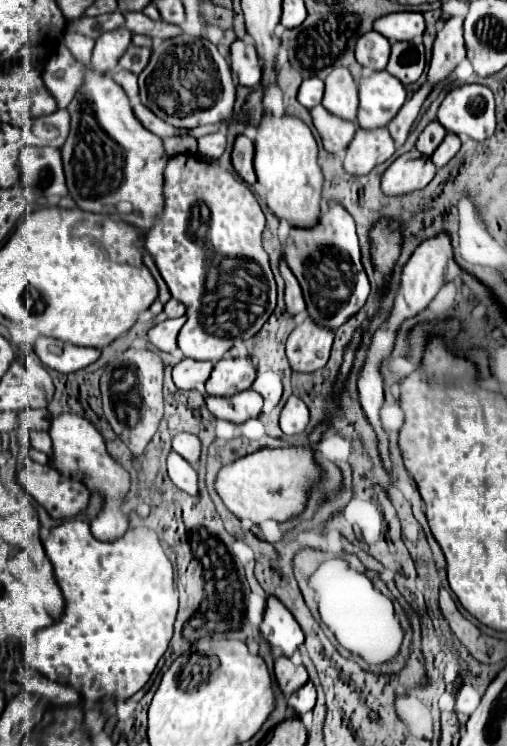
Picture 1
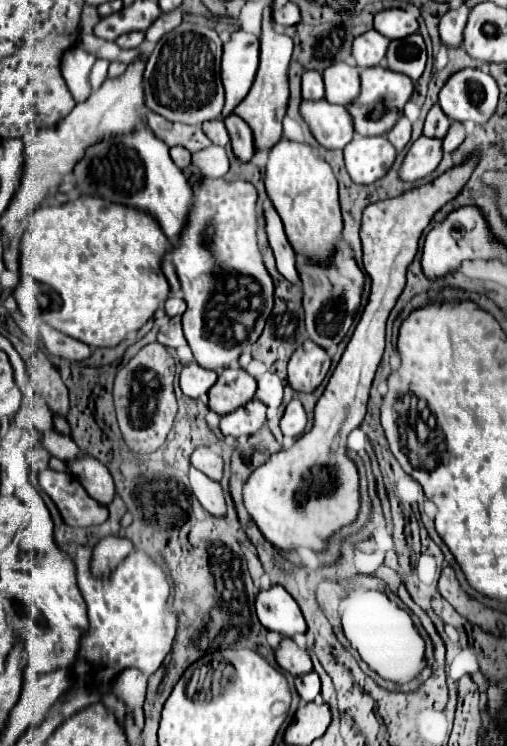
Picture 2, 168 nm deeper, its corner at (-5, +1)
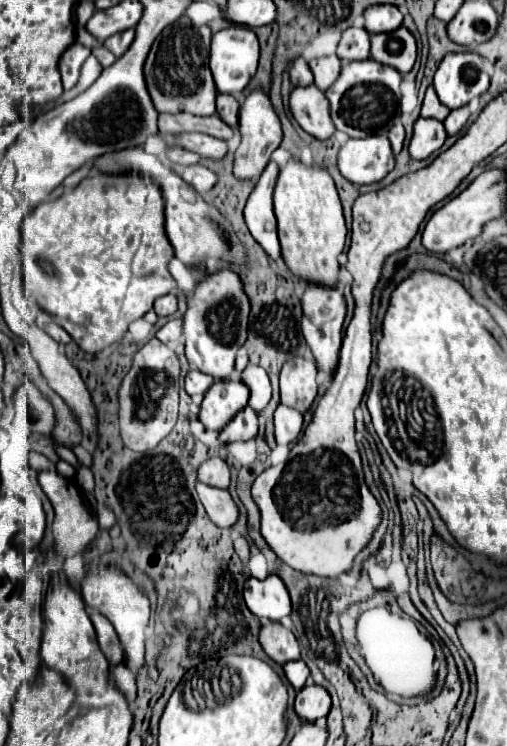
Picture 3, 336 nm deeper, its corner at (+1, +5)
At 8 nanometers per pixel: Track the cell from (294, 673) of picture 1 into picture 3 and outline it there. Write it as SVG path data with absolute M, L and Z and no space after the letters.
M269 622L261 628L259 642L265 650L265 654L275 660L277 664L287 664L293 660L299 660L299 644L293 636L293 632L285 630L279 622Z

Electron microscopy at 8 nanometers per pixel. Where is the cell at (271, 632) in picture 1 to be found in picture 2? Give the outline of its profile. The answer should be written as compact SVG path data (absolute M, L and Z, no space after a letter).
M271 586L269 590L261 590L255 598L255 610L259 622L273 632L279 632L281 636L293 636L297 632L305 632L305 620L303 614L293 600L293 596L281 588Z

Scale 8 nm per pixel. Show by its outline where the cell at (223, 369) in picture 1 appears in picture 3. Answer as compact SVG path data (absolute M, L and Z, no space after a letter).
M219 380L203 398L199 420L207 430L221 430L237 410L245 408L249 400L249 388L243 382Z

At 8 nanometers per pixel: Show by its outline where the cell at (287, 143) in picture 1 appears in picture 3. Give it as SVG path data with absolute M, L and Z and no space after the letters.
M289 158L279 168L273 194L275 216L279 224L279 240L283 260L301 280L319 280L319 284L337 284L339 254L345 246L345 220L335 182L325 168L305 166L297 158Z

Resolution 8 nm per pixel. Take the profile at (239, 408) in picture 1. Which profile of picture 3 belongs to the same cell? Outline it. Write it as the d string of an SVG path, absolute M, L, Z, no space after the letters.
M245 406L219 432L219 440L223 444L229 444L229 442L235 442L235 440L255 438L255 434L257 434L257 412L249 406Z

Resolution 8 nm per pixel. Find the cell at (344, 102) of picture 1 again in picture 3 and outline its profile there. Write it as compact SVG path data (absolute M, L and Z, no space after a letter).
M325 56L325 58L315 58L309 62L311 72L315 74L315 86L319 90L327 90L341 74L341 60L337 56Z

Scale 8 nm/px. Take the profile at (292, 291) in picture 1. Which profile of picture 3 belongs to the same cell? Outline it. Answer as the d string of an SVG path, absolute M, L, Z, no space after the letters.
M269 162L263 170L261 178L257 180L247 206L245 206L245 222L251 232L251 236L261 244L261 248L271 256L273 260L281 260L281 246L277 238L277 220L271 208L271 192L275 186L275 176L279 172L279 166L275 162Z

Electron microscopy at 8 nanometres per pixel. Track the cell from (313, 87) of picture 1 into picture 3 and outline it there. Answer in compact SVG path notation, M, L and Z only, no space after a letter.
M297 58L293 62L293 68L289 70L289 76L291 76L293 86L309 86L309 84L313 84L313 72L311 72L309 64L303 58Z

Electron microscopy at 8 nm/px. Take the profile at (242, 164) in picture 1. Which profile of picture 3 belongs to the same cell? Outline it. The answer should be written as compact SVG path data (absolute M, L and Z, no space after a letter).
M217 94L217 114L221 116L221 120L225 124L229 124L231 128L237 130L237 126L239 126L239 118L237 118L239 102L237 102L237 98L227 96L227 94Z

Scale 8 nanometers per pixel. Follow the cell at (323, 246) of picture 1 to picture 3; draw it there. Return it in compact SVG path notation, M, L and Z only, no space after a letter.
M307 282L307 288L301 296L301 308L303 308L301 330L303 330L305 342L309 344L319 370L333 374L337 356L339 356L339 348L341 348L341 340L343 340L343 322L345 322L345 314L347 314L345 296L339 290L339 286L329 288L329 286L321 286L317 282Z

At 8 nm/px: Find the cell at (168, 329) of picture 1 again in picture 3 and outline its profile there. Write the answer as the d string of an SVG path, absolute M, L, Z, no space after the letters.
M179 318L169 320L169 322L167 322L155 336L157 336L161 342L169 344L169 346L177 344L177 342L181 340L181 320L179 320Z

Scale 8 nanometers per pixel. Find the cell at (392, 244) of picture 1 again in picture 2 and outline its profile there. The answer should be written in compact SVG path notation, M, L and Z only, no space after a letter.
M475 150L463 164L449 168L429 184L411 188L401 196L369 204L363 212L361 244L363 268L371 278L369 302L359 324L329 378L329 384L315 406L313 428L303 434L289 450L273 454L267 464L259 466L243 486L245 508L263 532L263 536L279 550L297 546L313 552L325 552L327 540L337 530L355 522L361 508L359 474L355 462L347 454L347 436L355 430L367 410L369 388L385 348L385 322L405 288L405 270L417 254L417 244L433 214L451 202L467 184L479 164Z

